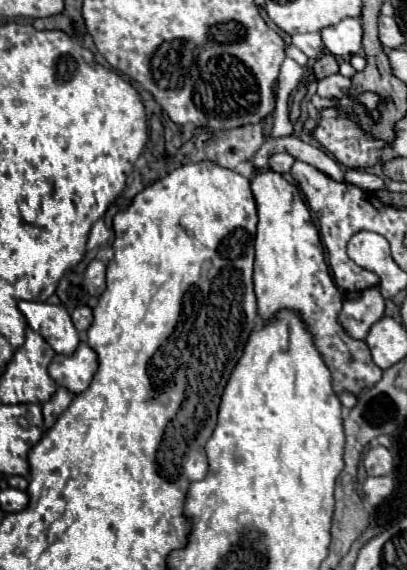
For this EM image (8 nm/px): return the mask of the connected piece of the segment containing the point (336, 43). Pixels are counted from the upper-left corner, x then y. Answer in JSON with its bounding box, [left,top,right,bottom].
[321,17,363,57]

